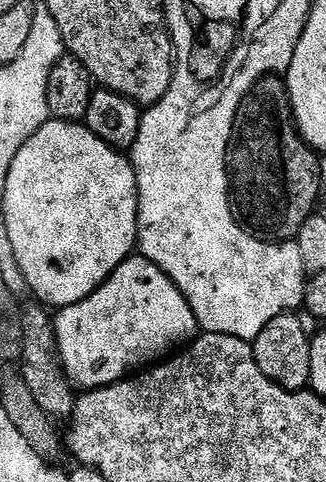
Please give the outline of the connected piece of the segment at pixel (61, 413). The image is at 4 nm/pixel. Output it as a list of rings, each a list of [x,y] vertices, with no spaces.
[[[35,306],[23,308],[20,311],[22,341],[20,342],[18,374],[26,381],[30,393],[34,393],[34,401],[42,405],[42,413],[46,413],[53,421],[61,421],[60,419],[68,421],[72,418],[78,395],[72,382],[66,377],[60,360],[60,346],[56,340],[56,325],[53,316],[43,306]]]

